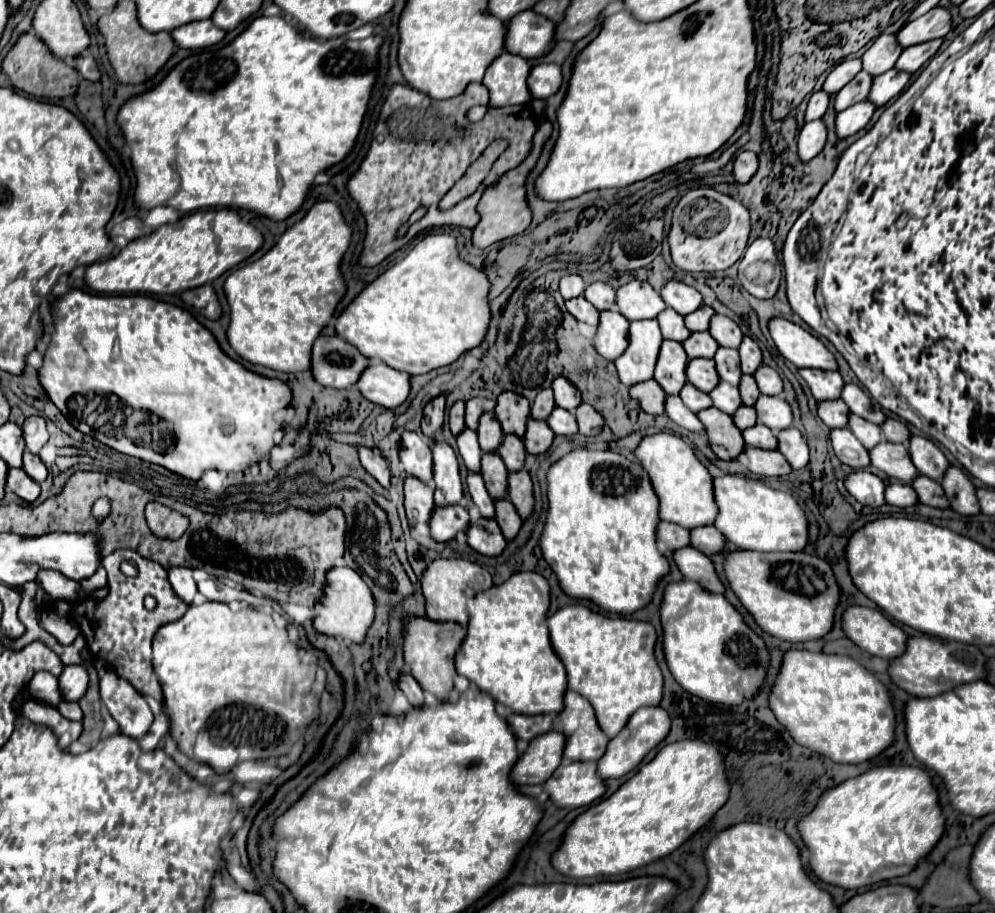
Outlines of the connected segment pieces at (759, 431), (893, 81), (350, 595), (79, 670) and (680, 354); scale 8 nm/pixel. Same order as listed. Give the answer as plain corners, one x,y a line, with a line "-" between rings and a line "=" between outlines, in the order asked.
755,425
753,429
745,429
743,431
743,437
745,437
745,443
751,445
751,447
763,447
763,449
775,449
777,445
777,435
767,429
765,425
=
891,69
875,77
871,93
869,93
869,101
873,101
875,105
887,105
911,85
911,77
913,77
911,73
905,73
899,69
=
337,565
329,571
329,585
325,585
325,615
317,615
313,619
313,625
319,633
339,637
351,643
363,643
367,637
369,627
375,621
375,597
369,589
369,585
363,581
361,573
=
67,665
59,677
59,687
63,693
63,699
67,701
79,701
89,685
89,673
83,665
=
665,341
665,345
661,347
661,357
657,361
655,379
661,383
667,395
679,395
679,391
687,383
687,377
685,377
687,363
689,363
689,357
683,349
683,343

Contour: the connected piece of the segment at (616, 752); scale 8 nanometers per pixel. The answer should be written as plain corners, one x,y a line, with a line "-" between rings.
645,707
645,709
639,709
631,719
629,719
629,725
625,725
625,729
613,737
609,741
609,747
607,747
607,753
605,757
601,757
599,761
599,773
603,779
617,779
617,777
623,777
627,773
631,773
643,759
645,755
655,749
671,731
671,715
669,711
665,711
663,707

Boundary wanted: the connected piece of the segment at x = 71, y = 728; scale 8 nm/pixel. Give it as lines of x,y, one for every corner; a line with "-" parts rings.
27,701
27,703
23,703
21,713
27,715
27,719
31,719
33,723
43,723
43,725
51,727
57,735
61,735
61,733
71,733
73,739
77,739
79,733
81,733
81,723
79,723
79,721
65,719
65,717
63,717
55,707
51,707
51,705
39,705
39,703
35,703
35,701

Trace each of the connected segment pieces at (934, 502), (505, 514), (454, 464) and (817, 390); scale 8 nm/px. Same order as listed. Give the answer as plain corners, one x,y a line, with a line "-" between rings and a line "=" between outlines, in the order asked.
921,475
911,485
913,485
913,489
917,489
917,495
921,497
921,503
931,505
931,507
939,507
939,509
949,507
949,499
945,497
945,489
941,487
939,481
933,481
933,479
=
501,499
501,501
495,501
495,509
497,509
497,517
495,521
501,525
501,531
505,535
507,541
513,541
523,525
523,519
519,517
517,509
513,507
511,501
507,499
=
435,439
429,441
433,449
433,479
435,479
435,505
447,507
457,505
463,499
463,477
459,473
459,457
451,445
445,445
443,441
=
801,369
801,377
805,379
807,387
811,389
813,397
819,401
841,399
843,391
843,377
837,371
821,371
821,369

